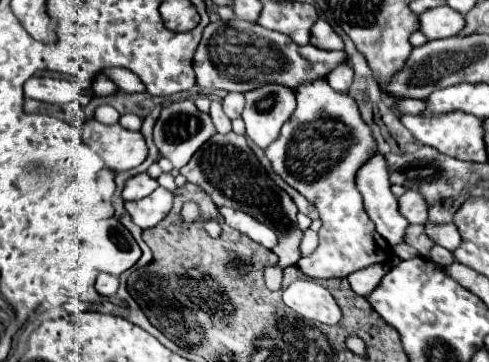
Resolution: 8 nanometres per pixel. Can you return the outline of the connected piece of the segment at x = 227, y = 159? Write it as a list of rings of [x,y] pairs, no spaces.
[[[215,133],[209,141],[205,141],[201,145],[201,149],[191,157],[191,161],[179,171],[187,181],[199,185],[217,207],[231,207],[237,211],[245,211],[247,215],[253,215],[257,221],[269,225],[277,237],[279,243],[285,247],[279,249],[291,249],[291,251],[277,251],[275,255],[279,257],[279,261],[273,267],[265,269],[265,283],[271,291],[279,291],[281,289],[281,277],[283,277],[283,269],[289,265],[297,265],[297,261],[301,259],[301,251],[299,251],[299,241],[303,237],[303,233],[297,229],[295,225],[295,217],[297,217],[297,207],[291,201],[291,197],[279,189],[271,177],[265,173],[265,169],[261,167],[261,163],[257,161],[255,153],[249,149],[247,141],[243,135],[237,133]]]

